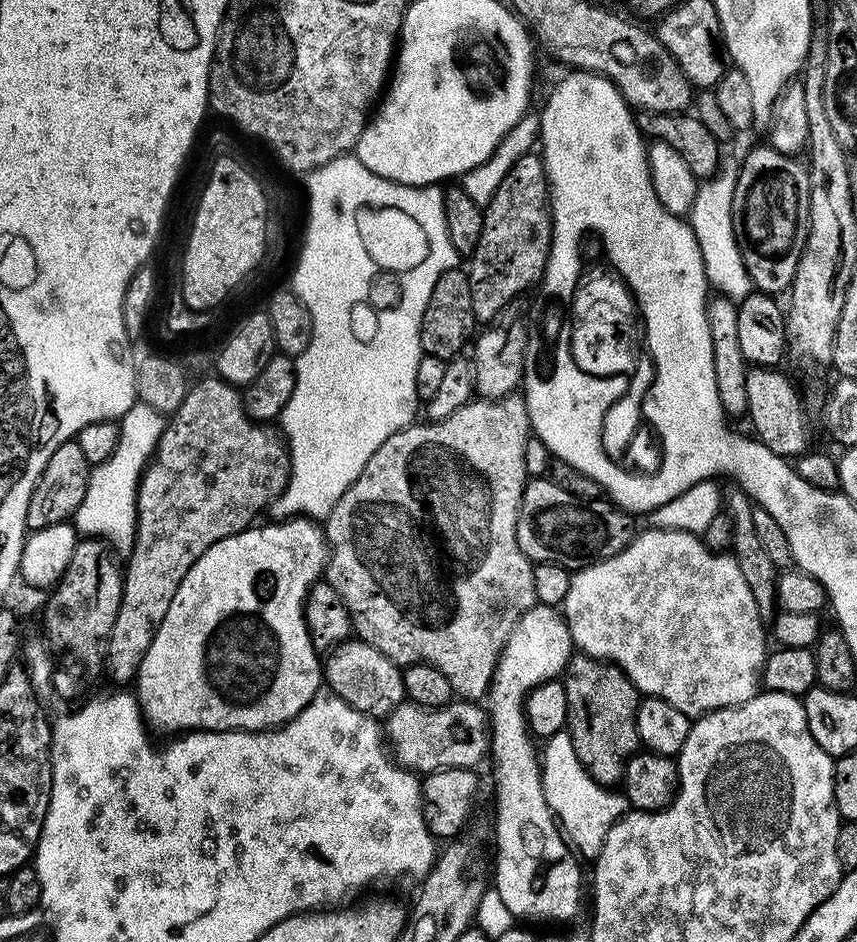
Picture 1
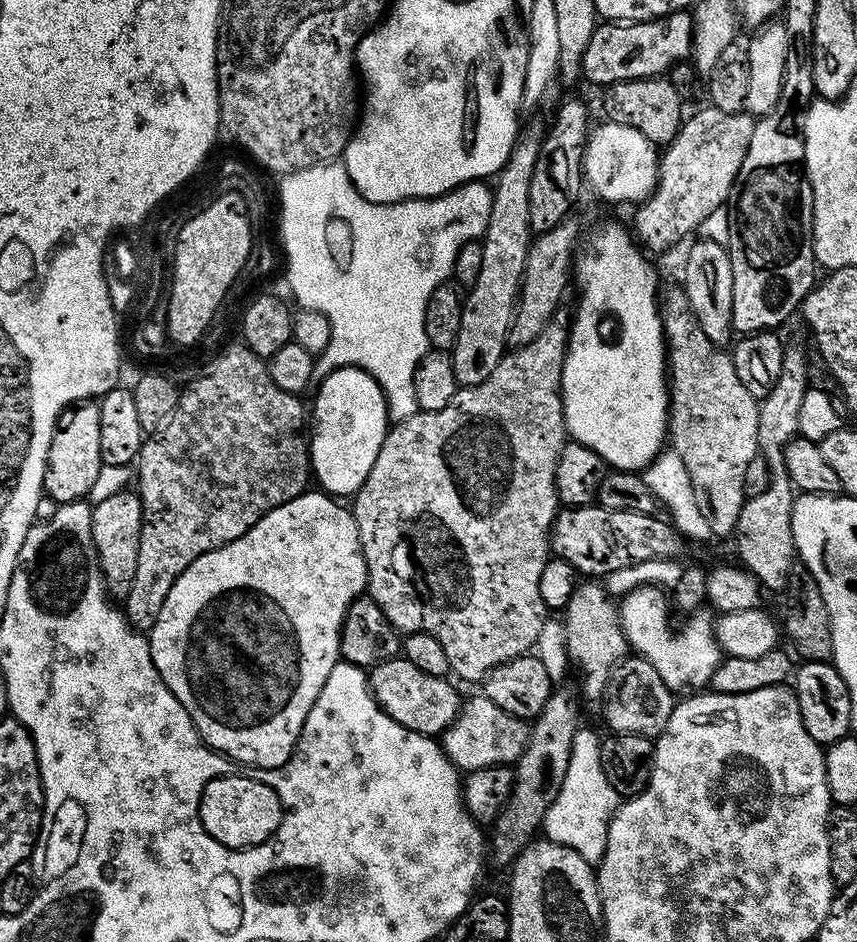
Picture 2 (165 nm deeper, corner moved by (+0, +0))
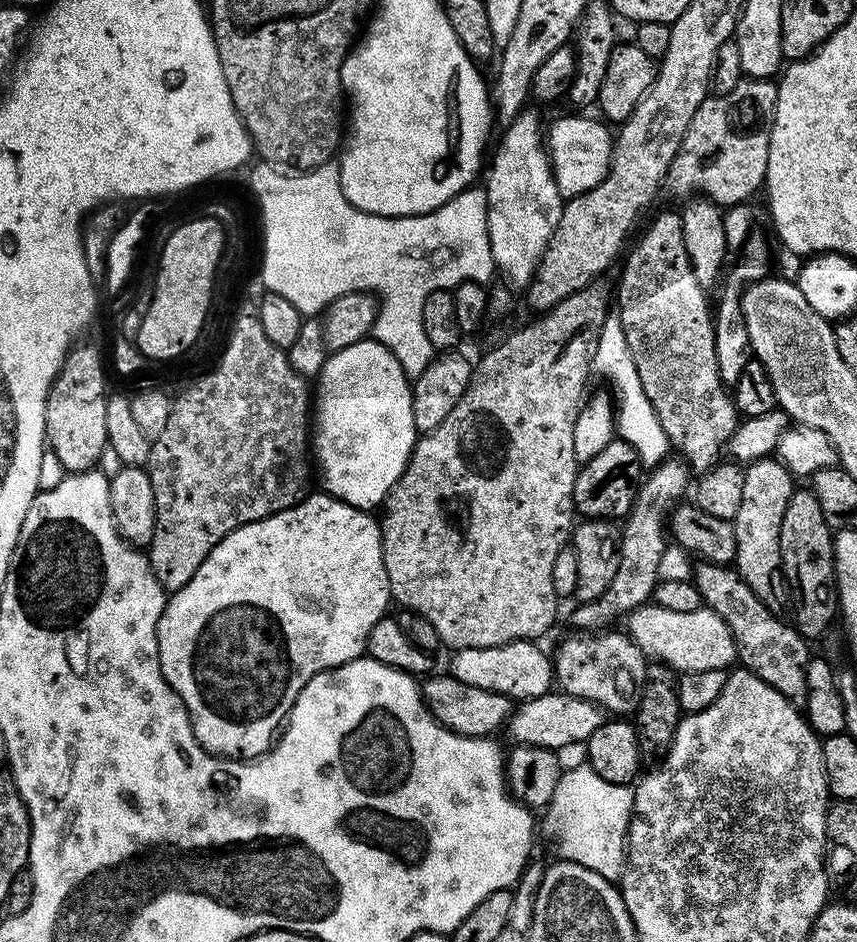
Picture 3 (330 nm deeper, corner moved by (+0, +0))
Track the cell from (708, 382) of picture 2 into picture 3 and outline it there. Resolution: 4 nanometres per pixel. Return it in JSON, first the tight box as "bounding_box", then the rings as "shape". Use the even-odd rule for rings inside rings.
{"bounding_box":[614,212,738,474],"shape":[[[660,212],[644,228],[632,249],[623,257],[624,269],[620,272],[620,285],[614,288],[614,304],[618,309],[621,328],[626,336],[630,357],[642,382],[646,397],[657,412],[658,422],[666,432],[669,445],[678,451],[679,459],[693,473],[703,474],[721,463],[720,451],[736,432],[738,413],[733,393],[724,383],[718,370],[716,353],[716,326],[714,312],[708,308],[709,293],[694,276],[690,254],[686,254],[686,238],[682,238],[680,212]]]}

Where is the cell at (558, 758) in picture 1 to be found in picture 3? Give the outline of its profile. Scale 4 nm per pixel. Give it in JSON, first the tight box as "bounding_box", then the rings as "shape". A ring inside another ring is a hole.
{"bounding_box":[544,762,636,882],"shape":[[[587,762],[577,768],[561,771],[558,790],[548,803],[544,828],[556,839],[556,856],[562,860],[578,862],[594,874],[616,882],[624,872],[624,857],[628,847],[628,824],[633,818],[636,793],[627,784],[606,782],[598,778]]]}

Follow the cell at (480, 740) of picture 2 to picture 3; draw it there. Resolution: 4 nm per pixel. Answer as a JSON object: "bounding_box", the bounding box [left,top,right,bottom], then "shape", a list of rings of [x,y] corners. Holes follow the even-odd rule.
{"bounding_box":[506,690,605,750],"shape":[[[550,690],[546,694],[536,696],[533,700],[525,700],[515,705],[508,717],[506,733],[513,745],[529,744],[553,750],[568,748],[571,744],[583,745],[605,722],[605,713],[596,704],[559,690]]]}

